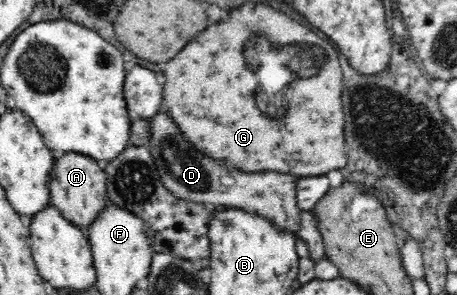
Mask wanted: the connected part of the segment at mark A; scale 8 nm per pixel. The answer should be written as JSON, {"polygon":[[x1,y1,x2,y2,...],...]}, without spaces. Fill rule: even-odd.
{"polygon":[[65,152,59,160,55,161,51,171,50,205,59,210,59,213,73,225,82,230,91,227,91,223,110,205,106,194,107,175,103,164,90,156,76,152]]}

